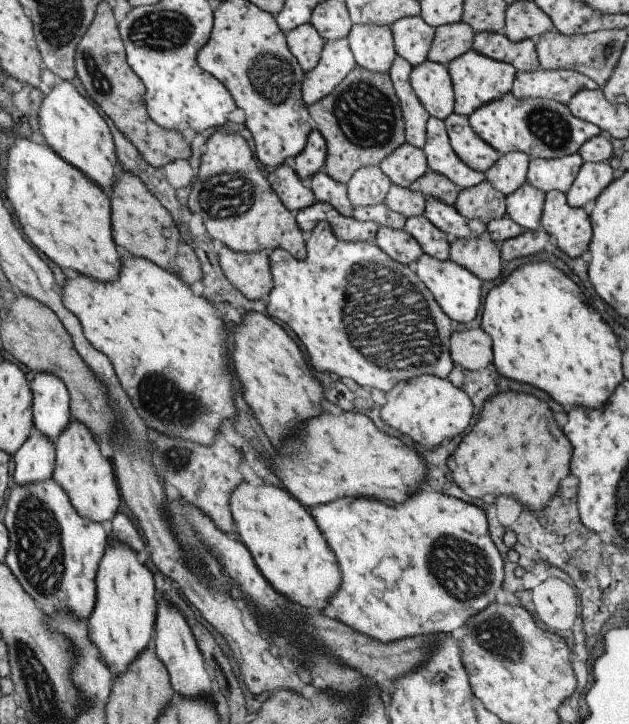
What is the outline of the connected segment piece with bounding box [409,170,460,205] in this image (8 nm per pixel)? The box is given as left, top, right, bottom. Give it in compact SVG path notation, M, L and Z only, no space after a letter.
M429 170L410 186L413 191L420 191L426 198L436 197L446 204L454 205L459 195L458 188L447 176Z

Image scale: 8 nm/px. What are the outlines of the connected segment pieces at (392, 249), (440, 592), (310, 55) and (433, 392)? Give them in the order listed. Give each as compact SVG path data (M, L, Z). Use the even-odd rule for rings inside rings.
M379 226L374 243L381 248L387 256L395 261L413 266L419 256L424 253L417 240L406 232L406 229L395 229Z
M422 487L415 492L412 500L408 500L400 506L398 504L382 504L382 502L370 500L370 498L344 498L344 500L326 504L326 506L316 506L312 510L312 516L318 524L318 528L322 530L324 538L328 540L328 546L334 550L343 576L340 588L331 598L332 602L329 601L329 605L332 605L332 608L338 612L336 619L347 624L356 632L361 632L374 640L386 643L416 635L450 634L452 630L466 625L473 616L482 612L489 604L496 603L496 590L502 586L505 564L489 531L487 514L480 510L479 506L472 506L472 504L462 502L459 498Z
M312 23L300 25L285 35L290 52L300 63L302 70L312 70L321 57L325 40L320 33L312 26Z
M422 375L399 382L385 393L385 397L386 404L379 410L382 420L390 428L398 430L404 436L410 436L416 444L422 444L426 448L434 448L445 439L464 432L474 414L466 391L452 384L450 379L434 375Z

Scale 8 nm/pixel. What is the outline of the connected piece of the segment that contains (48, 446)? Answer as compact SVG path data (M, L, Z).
M33 427L26 442L13 456L16 464L11 484L23 485L53 476L55 441L43 435L36 427Z

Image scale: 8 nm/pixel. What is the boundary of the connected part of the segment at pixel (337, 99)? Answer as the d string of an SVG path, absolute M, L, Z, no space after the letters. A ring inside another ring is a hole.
M356 66L332 92L328 93L328 96L317 100L314 104L307 105L307 109L312 125L321 132L327 144L324 171L336 182L347 184L354 171L362 166L379 166L389 152L405 143L403 112L388 73L370 72L368 69Z

